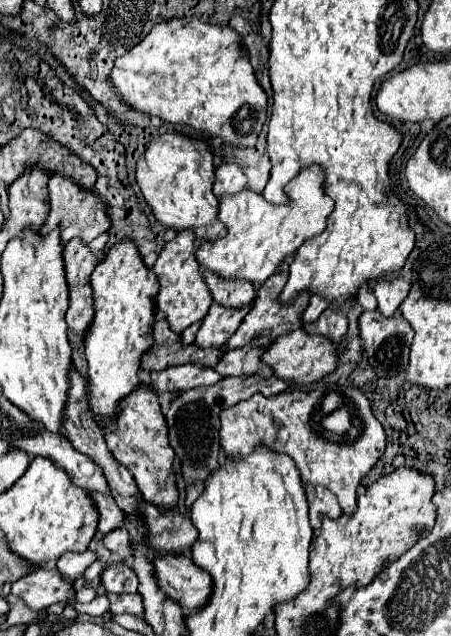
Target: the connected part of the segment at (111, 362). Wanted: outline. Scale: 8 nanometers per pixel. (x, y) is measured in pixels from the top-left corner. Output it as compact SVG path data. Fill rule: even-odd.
M125 239L117 243L95 267L91 285L95 317L85 335L85 357L89 365L87 395L91 419L101 425L101 421L109 421L117 413L119 401L141 383L137 371L141 367L143 353L153 347L151 325L155 323L155 297L159 293L159 281L155 273L143 265L133 241Z

